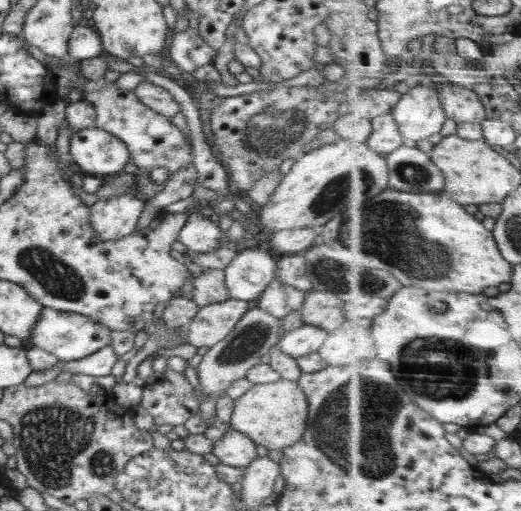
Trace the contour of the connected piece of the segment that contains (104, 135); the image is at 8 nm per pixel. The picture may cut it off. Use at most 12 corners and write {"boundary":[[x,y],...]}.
{"boundary":[[106,131],[73,132],[70,155],[87,175],[120,173],[132,157]]}

